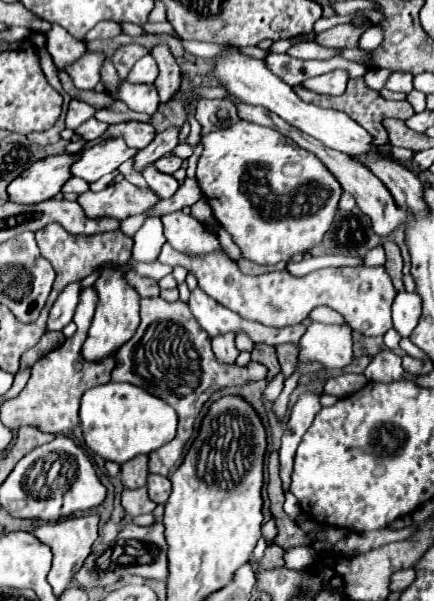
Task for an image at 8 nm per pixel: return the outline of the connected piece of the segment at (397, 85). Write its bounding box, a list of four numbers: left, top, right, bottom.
[385,72,413,94]

